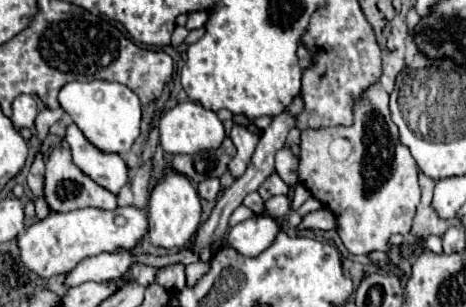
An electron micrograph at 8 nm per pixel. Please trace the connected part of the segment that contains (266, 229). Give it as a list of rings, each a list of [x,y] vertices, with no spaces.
[[[255,215],[243,223],[237,223],[229,231],[227,243],[229,247],[237,249],[241,255],[255,257],[273,243],[277,231],[279,231],[279,225],[271,217]]]

